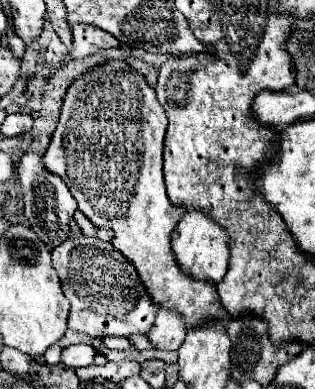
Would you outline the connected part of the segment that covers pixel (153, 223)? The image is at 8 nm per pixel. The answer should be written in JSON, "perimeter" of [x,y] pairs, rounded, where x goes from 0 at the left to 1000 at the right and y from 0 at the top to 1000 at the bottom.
{"perimeter":[[[349,154],[330,170],[305,170],[298,180],[229,211],[203,252],[184,329],[133,411],[216,411],[216,432],[197,432],[197,463],[241,509],[248,535],[305,586],[362,591],[356,632],[425,679],[489,781],[571,807],[590,823],[590,843],[641,838],[660,823],[730,828],[724,802],[698,781],[686,781],[692,756],[679,730],[597,715],[546,663],[540,602],[590,540],[578,530],[546,530],[521,488],[514,360],[527,319],[533,303],[521,303],[521,283],[489,242],[489,226],[463,216],[457,195],[444,195],[432,180],[381,154]]]}

